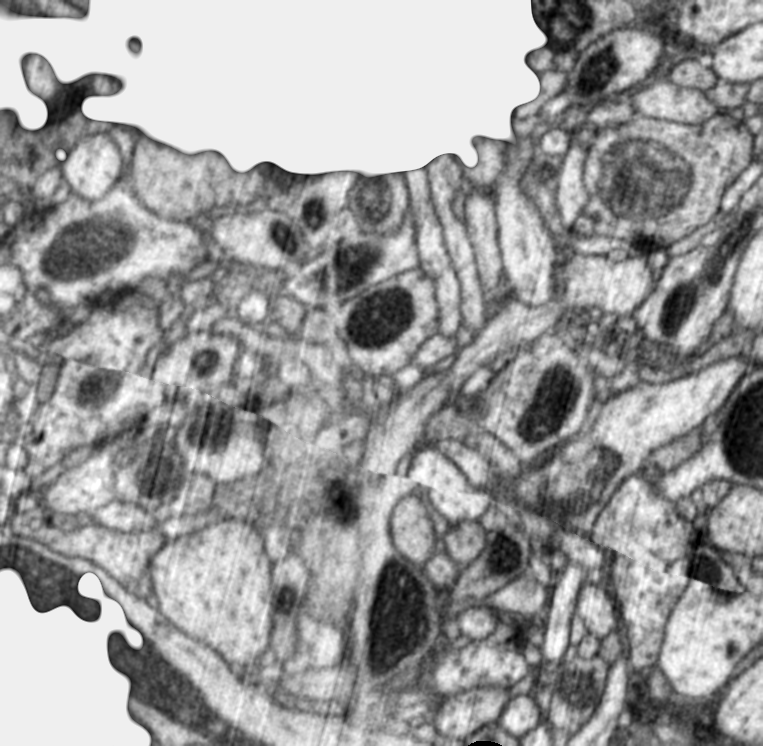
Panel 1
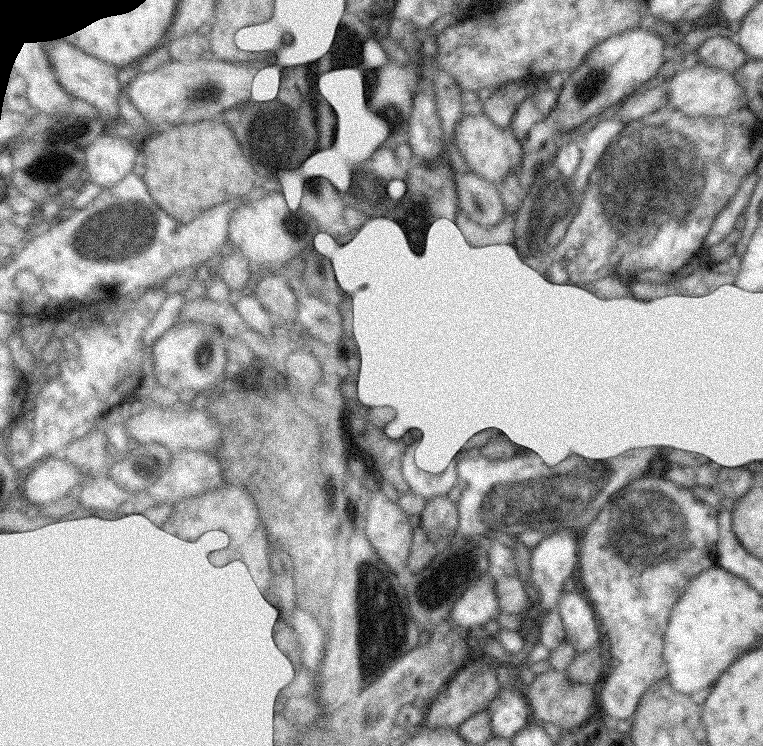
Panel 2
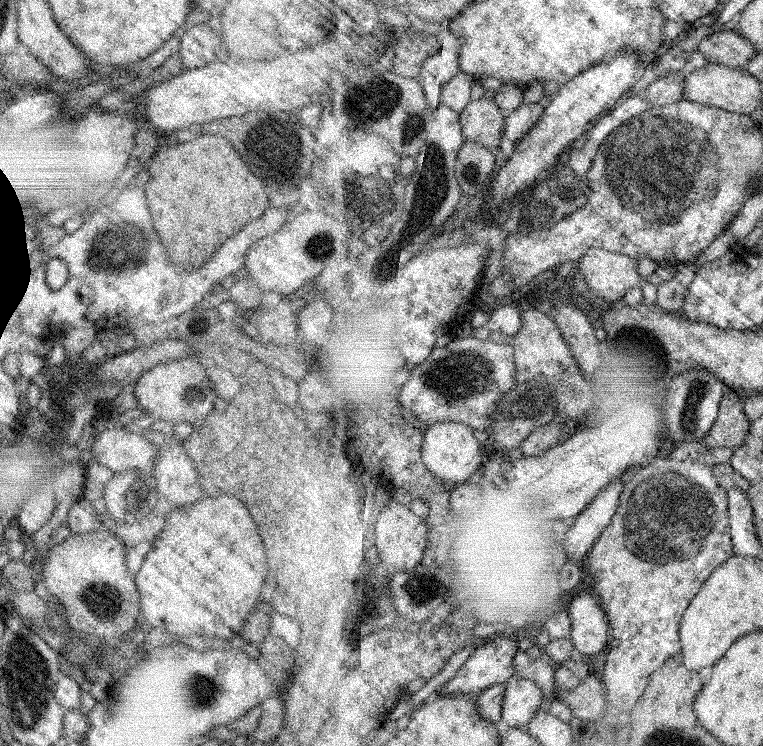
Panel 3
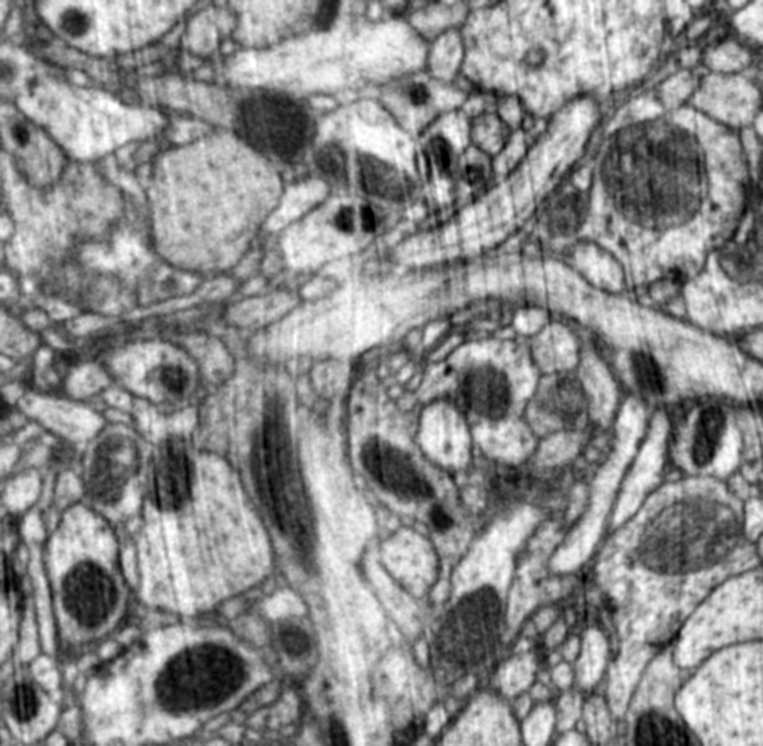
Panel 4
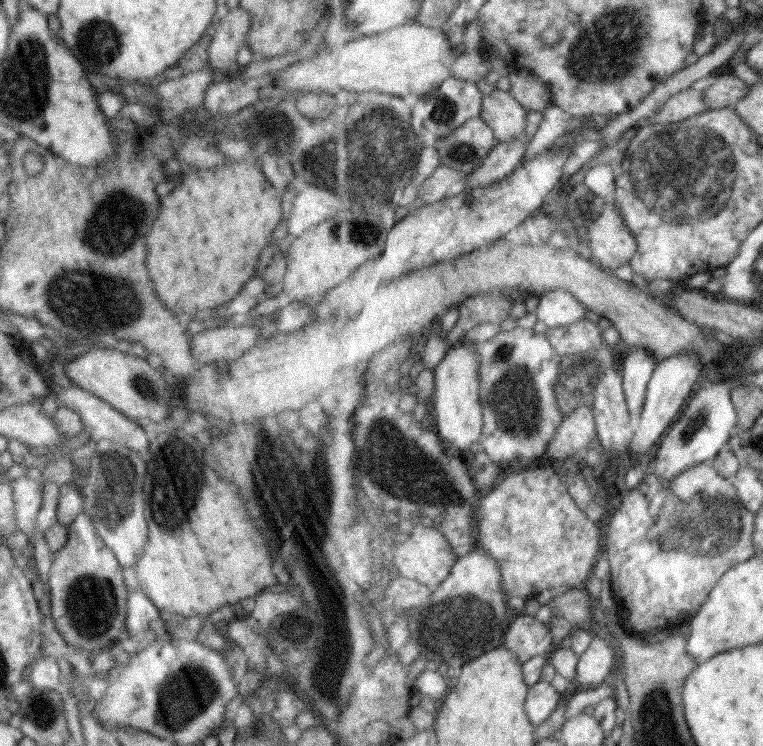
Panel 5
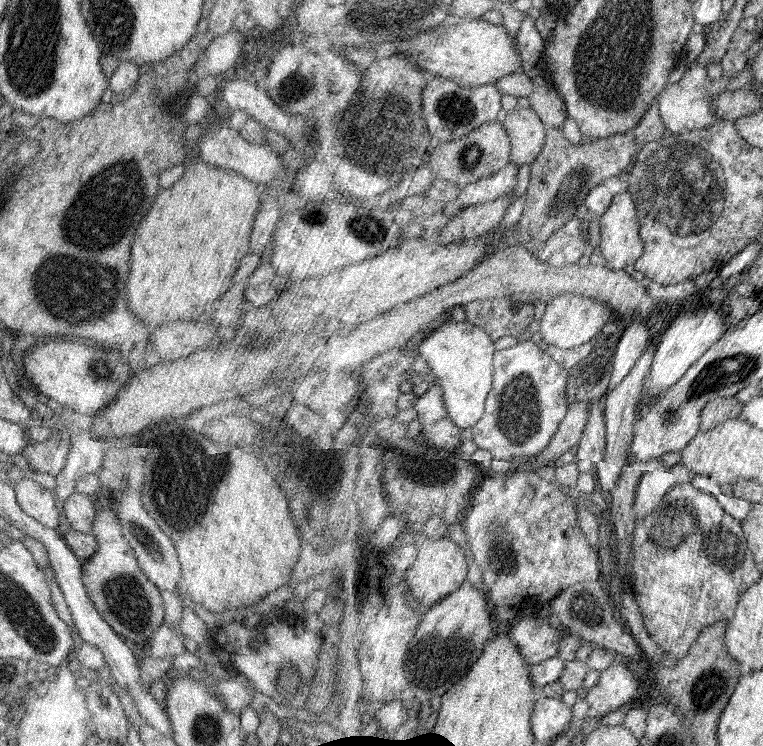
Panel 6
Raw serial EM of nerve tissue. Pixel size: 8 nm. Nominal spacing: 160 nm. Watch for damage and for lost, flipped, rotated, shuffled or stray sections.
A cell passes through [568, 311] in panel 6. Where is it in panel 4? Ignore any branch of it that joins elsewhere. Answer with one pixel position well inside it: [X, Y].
[526, 321]

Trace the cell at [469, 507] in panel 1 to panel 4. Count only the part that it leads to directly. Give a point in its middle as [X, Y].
[443, 434]

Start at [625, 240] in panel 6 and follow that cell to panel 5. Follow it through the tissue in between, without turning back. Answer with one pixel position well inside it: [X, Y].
[612, 243]

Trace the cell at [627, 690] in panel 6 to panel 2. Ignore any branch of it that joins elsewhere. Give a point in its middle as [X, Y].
[583, 633]

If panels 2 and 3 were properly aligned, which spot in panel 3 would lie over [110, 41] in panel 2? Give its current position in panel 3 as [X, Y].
[107, 35]

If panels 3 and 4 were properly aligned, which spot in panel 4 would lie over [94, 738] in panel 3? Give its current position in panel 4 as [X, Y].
[81, 727]

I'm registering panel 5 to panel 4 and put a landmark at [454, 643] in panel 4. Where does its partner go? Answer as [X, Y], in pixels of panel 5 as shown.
[450, 619]

